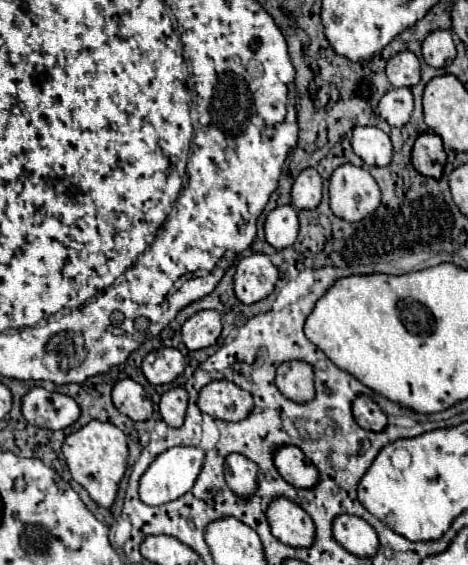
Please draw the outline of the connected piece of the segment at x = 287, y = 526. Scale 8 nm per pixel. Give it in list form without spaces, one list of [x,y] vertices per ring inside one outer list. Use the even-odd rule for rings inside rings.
[[[276,497],[266,509],[272,535],[292,547],[310,547],[314,541],[314,523],[300,505],[286,497]]]

